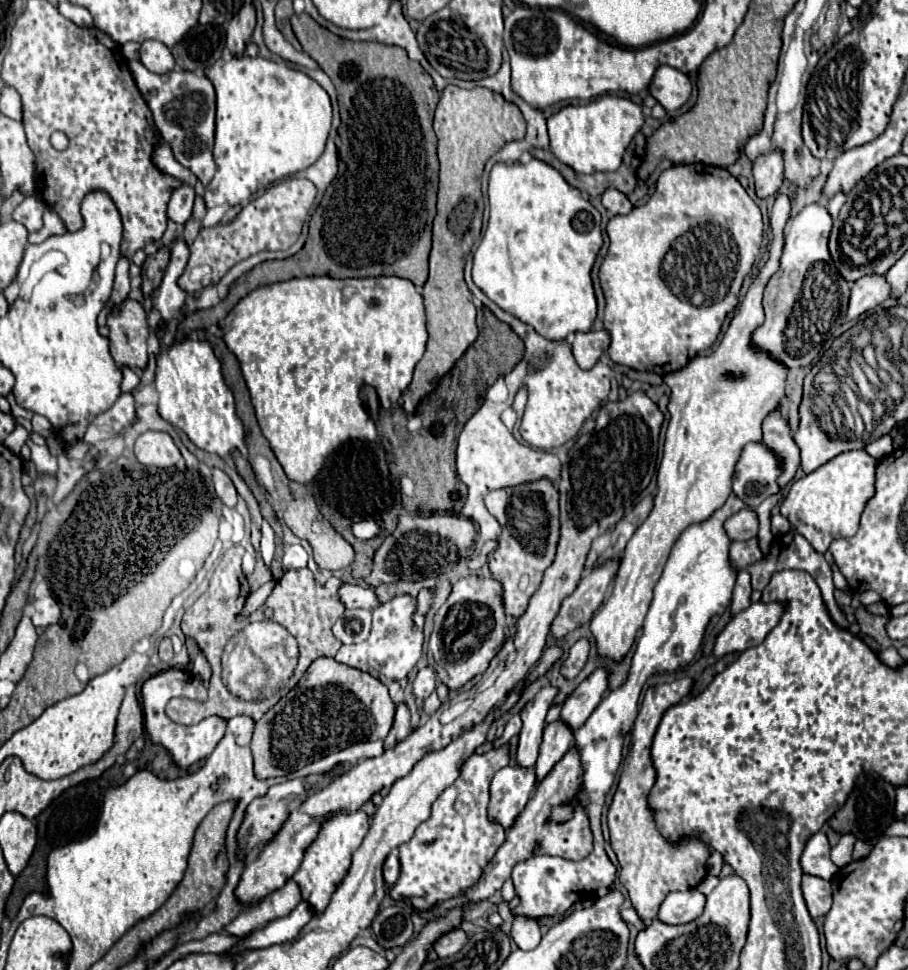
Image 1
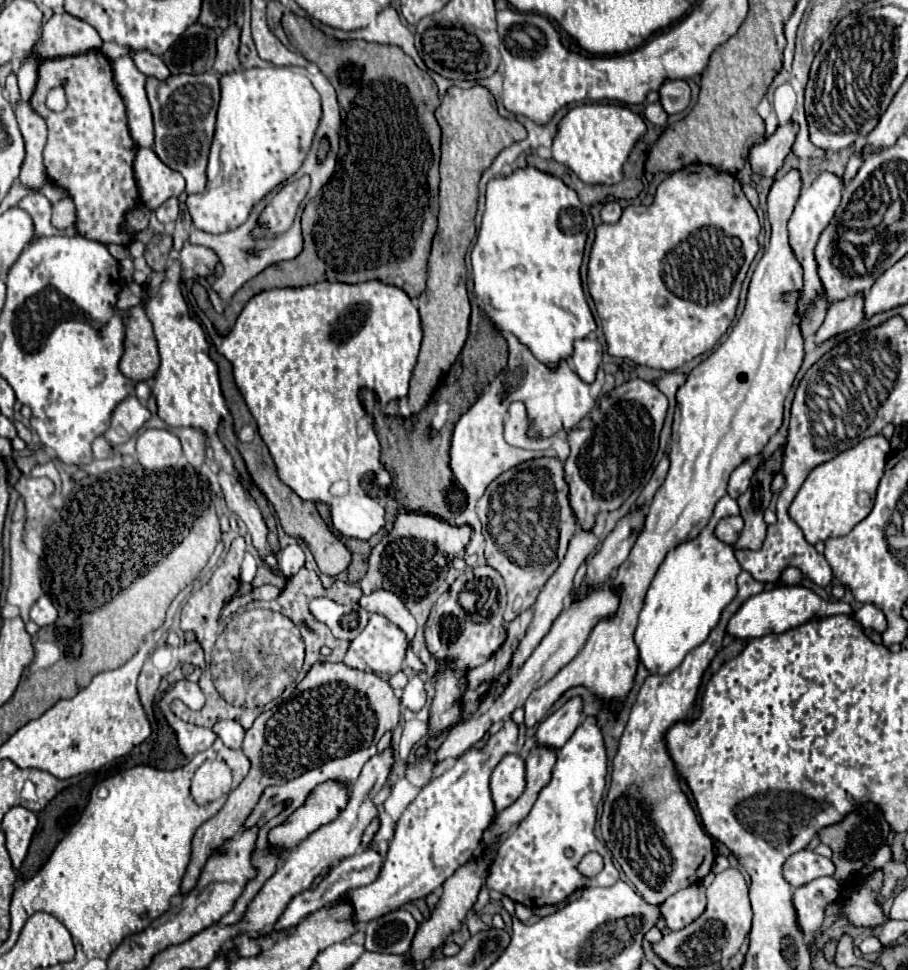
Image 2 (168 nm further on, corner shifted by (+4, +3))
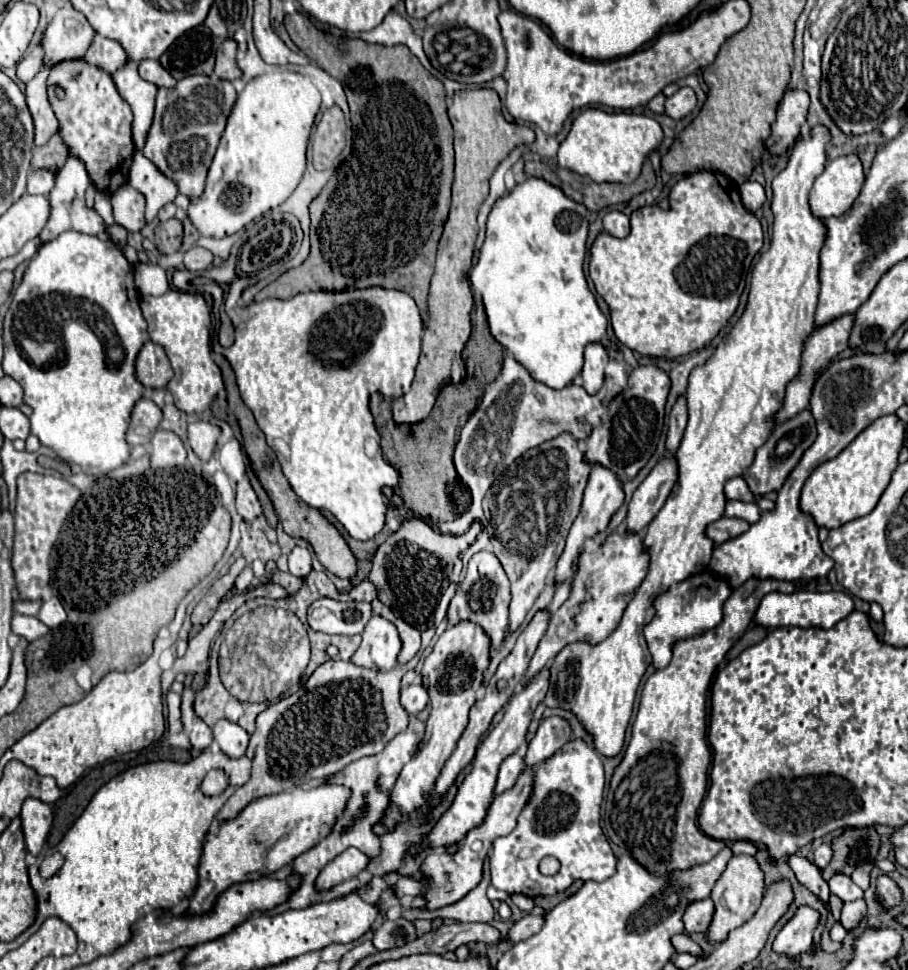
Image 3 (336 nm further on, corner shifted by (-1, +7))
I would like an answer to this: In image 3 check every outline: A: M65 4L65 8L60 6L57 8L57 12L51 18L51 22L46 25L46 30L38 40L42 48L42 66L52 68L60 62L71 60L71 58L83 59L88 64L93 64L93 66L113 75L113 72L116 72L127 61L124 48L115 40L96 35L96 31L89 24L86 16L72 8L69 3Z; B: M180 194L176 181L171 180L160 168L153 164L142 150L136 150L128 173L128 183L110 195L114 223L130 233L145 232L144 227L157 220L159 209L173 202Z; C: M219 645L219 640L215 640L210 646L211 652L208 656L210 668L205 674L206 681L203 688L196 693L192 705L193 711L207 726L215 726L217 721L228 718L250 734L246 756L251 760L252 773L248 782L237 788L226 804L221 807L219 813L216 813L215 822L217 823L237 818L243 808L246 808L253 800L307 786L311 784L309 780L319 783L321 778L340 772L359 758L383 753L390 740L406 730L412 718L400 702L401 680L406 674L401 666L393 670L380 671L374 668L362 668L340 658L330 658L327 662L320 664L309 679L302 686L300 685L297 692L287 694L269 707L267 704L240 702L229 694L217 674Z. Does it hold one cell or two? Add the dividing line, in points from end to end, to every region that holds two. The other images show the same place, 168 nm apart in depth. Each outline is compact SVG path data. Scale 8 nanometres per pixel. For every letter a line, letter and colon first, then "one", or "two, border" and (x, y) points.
A: two, border (96, 35), (89, 47), (82, 58)
B: two, border (127, 184), (143, 197), (145, 204), (144, 218), (148, 224)
C: two, border (267, 707), (256, 716), (254, 730), (250, 735)

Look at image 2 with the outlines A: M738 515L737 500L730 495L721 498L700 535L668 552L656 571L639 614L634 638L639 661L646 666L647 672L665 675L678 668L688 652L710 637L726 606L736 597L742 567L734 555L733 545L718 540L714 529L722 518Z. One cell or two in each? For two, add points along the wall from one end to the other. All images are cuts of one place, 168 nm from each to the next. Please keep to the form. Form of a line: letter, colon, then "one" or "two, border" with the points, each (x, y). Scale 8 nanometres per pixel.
A: one

